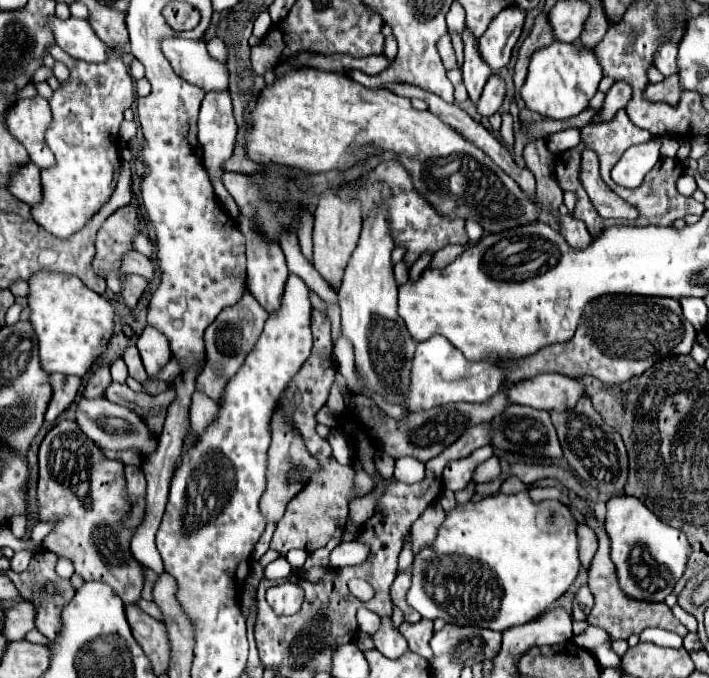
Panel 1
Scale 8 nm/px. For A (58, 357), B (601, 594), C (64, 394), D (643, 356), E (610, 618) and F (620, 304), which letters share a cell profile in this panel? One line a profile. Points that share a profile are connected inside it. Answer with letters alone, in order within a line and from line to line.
A
B E
C
D F

